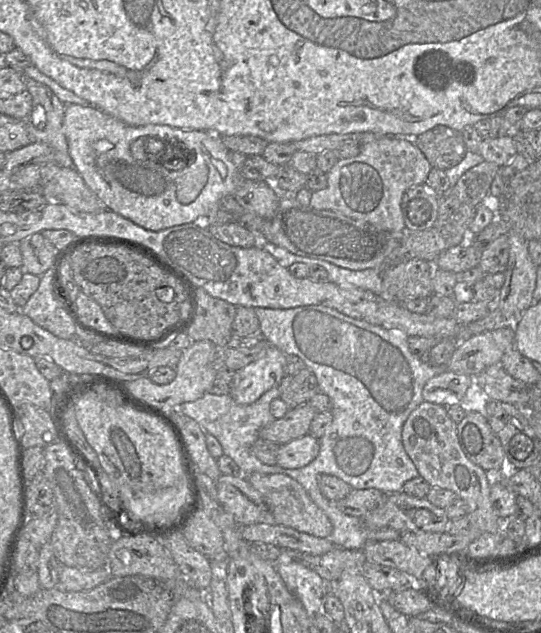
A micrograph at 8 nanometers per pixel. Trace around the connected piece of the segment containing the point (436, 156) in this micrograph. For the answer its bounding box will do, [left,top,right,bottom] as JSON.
[413,126,469,170]

